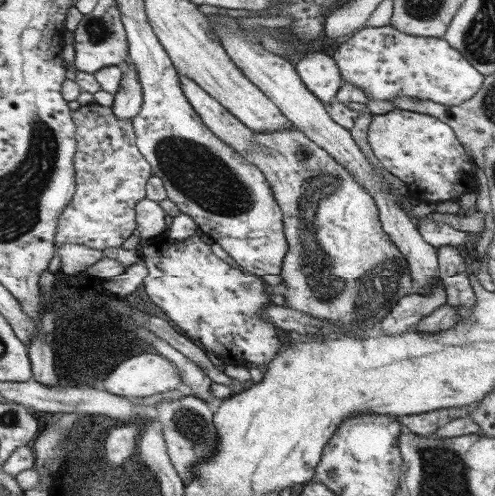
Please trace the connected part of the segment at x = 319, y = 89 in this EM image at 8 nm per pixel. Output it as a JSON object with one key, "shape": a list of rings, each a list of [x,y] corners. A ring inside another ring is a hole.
{"shape":[[[319,49],[309,51],[295,67],[308,90],[323,103],[332,102],[332,98],[337,95],[336,92],[342,90],[339,66],[336,66],[336,63],[330,56],[320,54]]]}

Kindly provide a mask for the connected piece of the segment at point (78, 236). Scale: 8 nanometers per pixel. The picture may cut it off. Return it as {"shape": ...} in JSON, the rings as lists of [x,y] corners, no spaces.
{"shape":[[[93,101],[86,105],[77,105],[72,112],[76,125],[77,149],[73,156],[75,168],[76,191],[70,204],[58,217],[56,242],[60,244],[82,244],[104,251],[106,248],[123,248],[136,236],[138,224],[138,205],[147,198],[147,184],[150,181],[150,163],[144,158],[136,144],[135,130],[132,121],[120,120],[111,107],[101,106]]]}

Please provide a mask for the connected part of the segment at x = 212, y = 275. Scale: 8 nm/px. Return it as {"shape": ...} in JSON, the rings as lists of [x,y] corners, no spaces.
{"shape":[[[162,233],[157,237],[143,240],[140,255],[149,270],[144,279],[144,288],[152,303],[166,314],[164,317],[181,334],[190,338],[197,346],[204,346],[207,351],[214,351],[220,357],[228,356],[238,362],[251,362],[253,366],[266,366],[281,350],[282,342],[278,338],[276,326],[263,318],[263,308],[268,306],[270,298],[264,294],[262,280],[255,274],[242,274],[238,267],[232,268],[224,260],[214,256],[210,246],[202,242],[198,235],[184,240],[174,240]]]}

